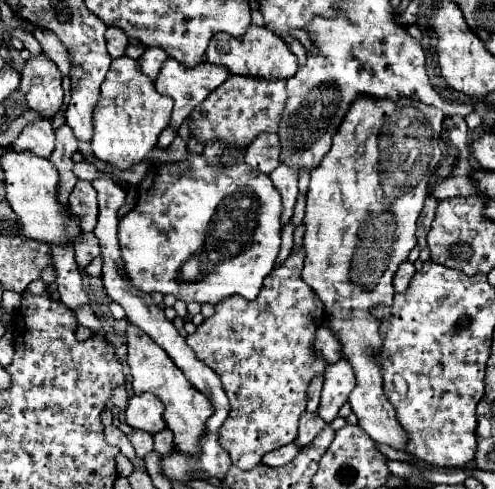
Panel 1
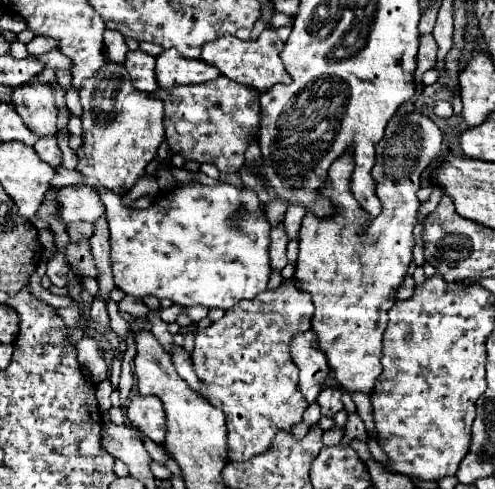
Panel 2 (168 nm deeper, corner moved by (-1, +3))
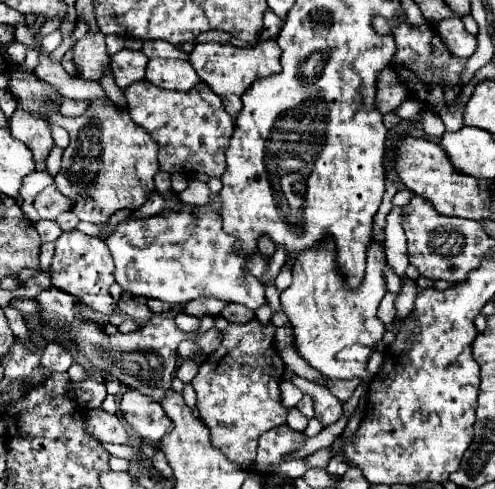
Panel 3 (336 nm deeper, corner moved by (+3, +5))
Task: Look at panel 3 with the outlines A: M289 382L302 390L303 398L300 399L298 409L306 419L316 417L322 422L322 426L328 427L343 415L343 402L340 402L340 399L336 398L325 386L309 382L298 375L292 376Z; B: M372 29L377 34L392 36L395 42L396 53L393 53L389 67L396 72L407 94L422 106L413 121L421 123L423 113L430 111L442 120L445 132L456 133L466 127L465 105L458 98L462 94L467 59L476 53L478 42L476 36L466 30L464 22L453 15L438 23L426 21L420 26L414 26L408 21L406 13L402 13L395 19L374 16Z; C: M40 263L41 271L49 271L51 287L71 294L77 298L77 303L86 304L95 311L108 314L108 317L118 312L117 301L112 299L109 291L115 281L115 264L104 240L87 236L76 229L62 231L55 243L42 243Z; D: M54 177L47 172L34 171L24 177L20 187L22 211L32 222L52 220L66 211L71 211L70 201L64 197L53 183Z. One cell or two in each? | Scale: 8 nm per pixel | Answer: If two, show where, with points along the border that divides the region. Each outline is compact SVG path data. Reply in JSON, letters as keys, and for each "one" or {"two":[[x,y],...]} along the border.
{"A":{"two":[[303,394],[307,393],[314,401],[313,410],[315,416]]},"B":{"two":[[435,23],[435,31],[448,48],[454,54],[467,58]]},"C":{"two":[[55,243],[54,252],[48,267],[49,270]]},"D":{"two":[[53,183],[46,185],[32,200],[32,208],[41,218]]}}

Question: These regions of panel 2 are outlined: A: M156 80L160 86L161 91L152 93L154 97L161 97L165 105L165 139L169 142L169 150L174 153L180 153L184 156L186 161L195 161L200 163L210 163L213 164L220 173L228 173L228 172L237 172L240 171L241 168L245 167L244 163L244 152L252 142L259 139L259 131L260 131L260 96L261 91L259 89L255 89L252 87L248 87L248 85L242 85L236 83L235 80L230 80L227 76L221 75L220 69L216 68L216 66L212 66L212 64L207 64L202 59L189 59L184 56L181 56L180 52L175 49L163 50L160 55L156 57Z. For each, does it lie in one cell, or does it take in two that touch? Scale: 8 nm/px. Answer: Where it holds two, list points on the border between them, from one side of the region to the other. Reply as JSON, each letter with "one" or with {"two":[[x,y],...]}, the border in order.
{"A":{"two":[[220,74],[218,77],[206,82],[172,87],[168,90],[161,89]]}}

